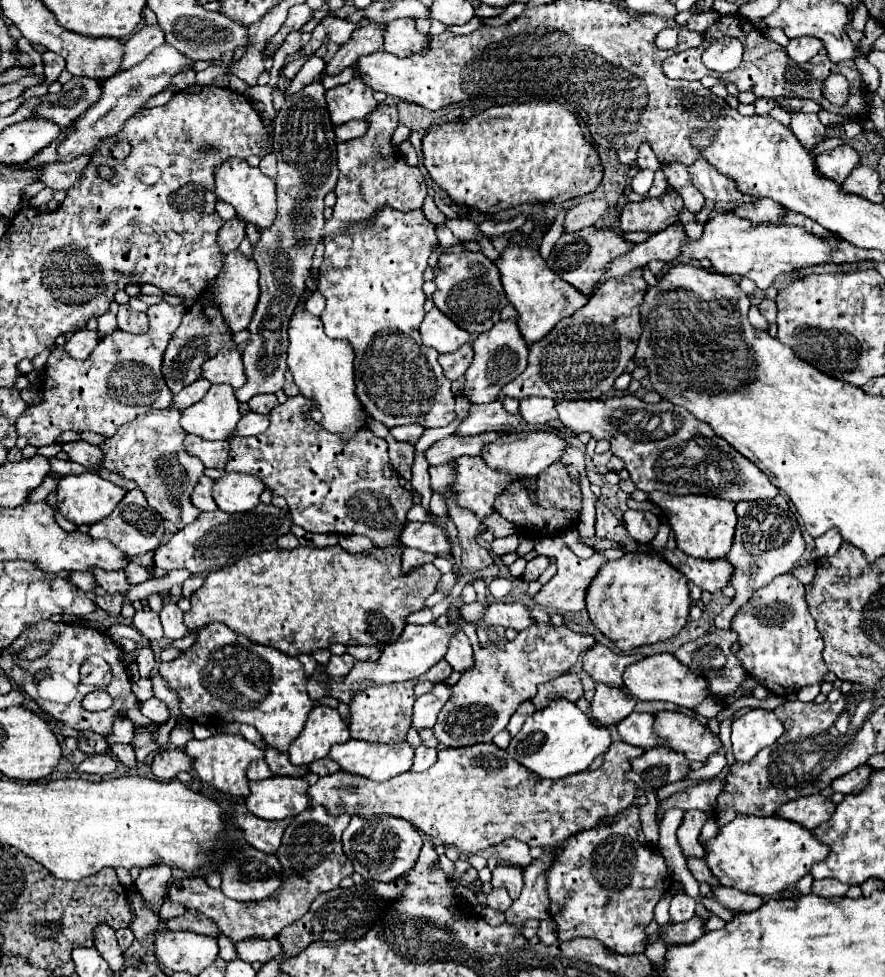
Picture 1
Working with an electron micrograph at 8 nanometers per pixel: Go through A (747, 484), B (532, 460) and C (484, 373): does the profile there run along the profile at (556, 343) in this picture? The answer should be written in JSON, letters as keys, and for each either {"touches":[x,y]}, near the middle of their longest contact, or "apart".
{"A":{"touches":[582,398]},"B":"apart","C":{"touches":[517,375]}}

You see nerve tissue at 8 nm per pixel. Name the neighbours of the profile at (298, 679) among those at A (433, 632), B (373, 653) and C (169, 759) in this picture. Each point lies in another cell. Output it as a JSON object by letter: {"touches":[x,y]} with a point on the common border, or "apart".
{"A":{"touches":[307,691]},"B":"apart","C":"apart"}

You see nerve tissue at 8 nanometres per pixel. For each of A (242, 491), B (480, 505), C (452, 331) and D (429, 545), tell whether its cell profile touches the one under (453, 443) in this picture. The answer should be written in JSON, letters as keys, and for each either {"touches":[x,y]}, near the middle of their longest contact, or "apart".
{"A":"apart","B":{"touches":[468,455]},"C":"apart","D":"apart"}

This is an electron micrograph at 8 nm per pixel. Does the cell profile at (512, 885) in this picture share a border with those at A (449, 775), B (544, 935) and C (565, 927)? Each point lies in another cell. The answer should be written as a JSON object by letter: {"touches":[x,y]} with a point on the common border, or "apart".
{"A":"apart","B":"apart","C":"apart"}

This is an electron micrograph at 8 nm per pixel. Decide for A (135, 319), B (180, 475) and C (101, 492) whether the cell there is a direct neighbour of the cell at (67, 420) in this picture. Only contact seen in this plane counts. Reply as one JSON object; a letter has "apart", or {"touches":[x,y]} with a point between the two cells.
{"A":{"touches":[137,333]},"B":{"touches":[135,417]},"C":"apart"}

